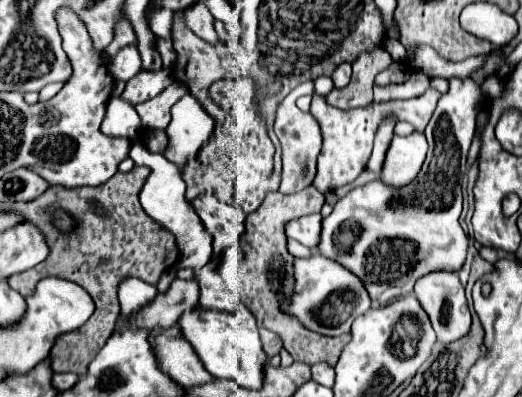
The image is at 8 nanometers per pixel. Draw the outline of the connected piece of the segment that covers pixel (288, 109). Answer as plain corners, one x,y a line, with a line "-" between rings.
313,80
304,82
293,89
280,103
277,110
277,120
275,120
275,134
281,142
281,160
283,160
283,174
281,174
281,194
295,194
313,184
315,178
315,164
317,164
317,154
321,150
323,138
321,138
321,126
315,122
311,114
301,112
295,106
296,100
301,95
314,93

